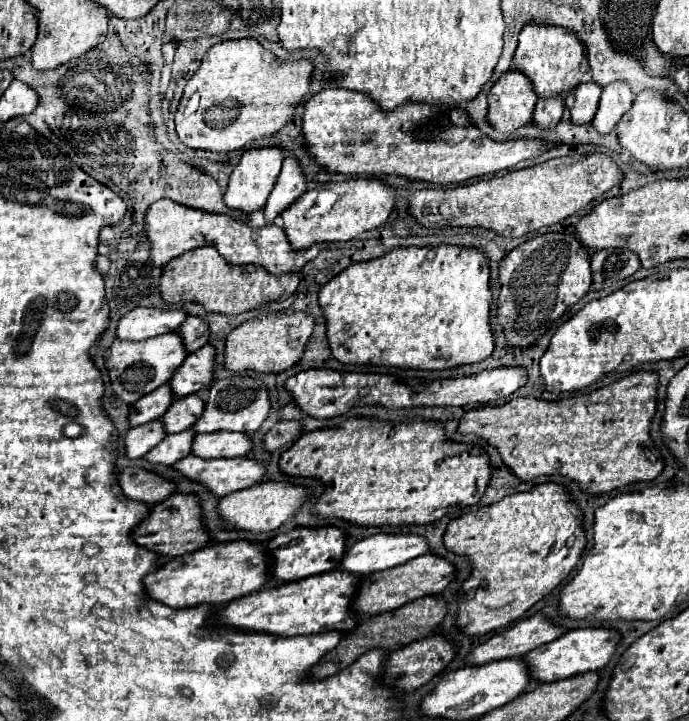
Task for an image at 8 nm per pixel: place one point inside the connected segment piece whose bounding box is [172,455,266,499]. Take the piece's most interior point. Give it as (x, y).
(222, 476)

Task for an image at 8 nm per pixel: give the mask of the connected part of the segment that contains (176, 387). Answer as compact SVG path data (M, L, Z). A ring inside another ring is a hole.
M204 345L202 349L190 353L188 359L184 359L184 363L178 367L176 375L172 375L168 385L172 387L172 393L176 397L186 397L200 391L202 387L208 387L212 383L212 375L214 375L214 347Z

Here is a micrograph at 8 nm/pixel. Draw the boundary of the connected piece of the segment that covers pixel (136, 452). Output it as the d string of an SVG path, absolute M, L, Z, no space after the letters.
M150 421L140 427L134 427L124 437L124 449L128 459L144 457L152 447L156 447L166 437L162 421Z

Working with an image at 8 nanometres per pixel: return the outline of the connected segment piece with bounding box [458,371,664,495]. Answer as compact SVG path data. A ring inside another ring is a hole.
M638 371L592 393L574 395L554 403L534 397L518 397L504 405L486 405L470 409L460 419L458 431L462 435L474 433L492 447L496 447L502 455L504 465L524 483L530 483L540 475L564 475L576 481L586 495L610 493L624 485L652 481L664 469L662 459L648 461L644 455L644 451L650 449L650 423L656 413L656 379L656 373Z

